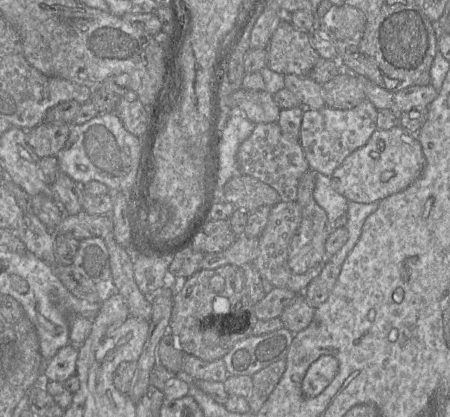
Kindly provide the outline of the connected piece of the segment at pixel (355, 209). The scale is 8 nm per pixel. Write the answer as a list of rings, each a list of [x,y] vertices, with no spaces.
[[[355,201],[348,202],[348,220],[345,225],[345,228],[348,231],[348,239],[343,247],[336,254],[328,257],[328,260],[331,260],[334,264],[338,266],[342,266],[348,253],[357,243],[366,218],[378,208],[379,202],[380,201],[370,203],[359,203]]]

